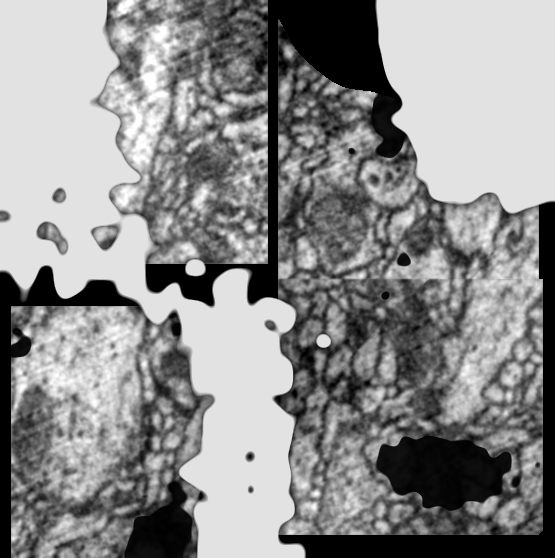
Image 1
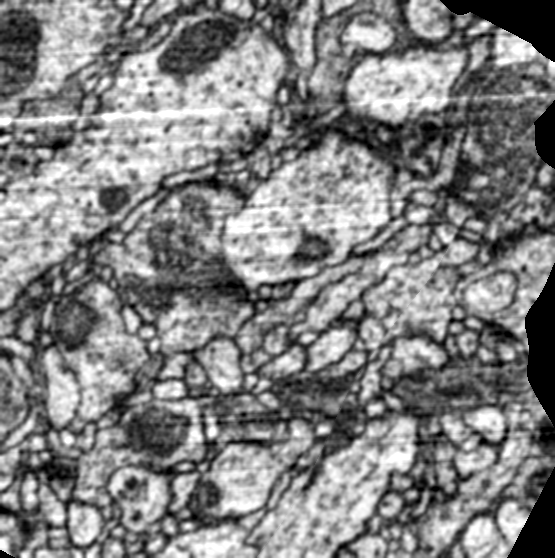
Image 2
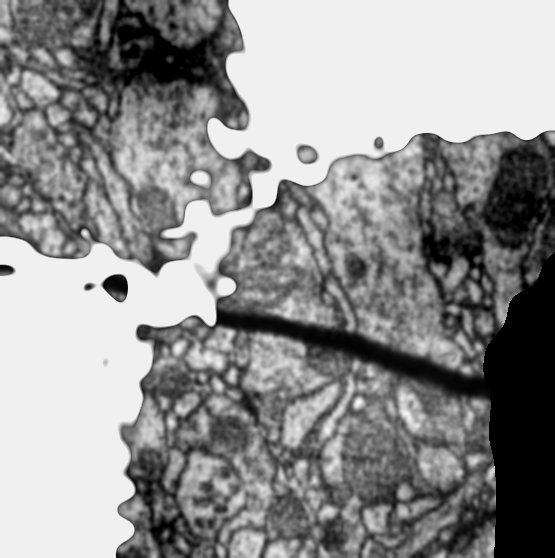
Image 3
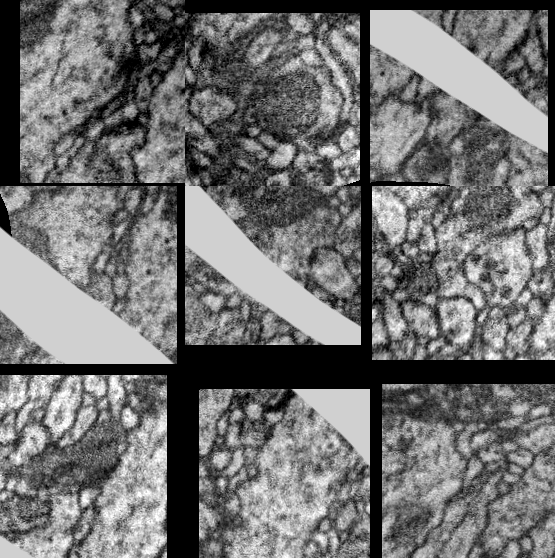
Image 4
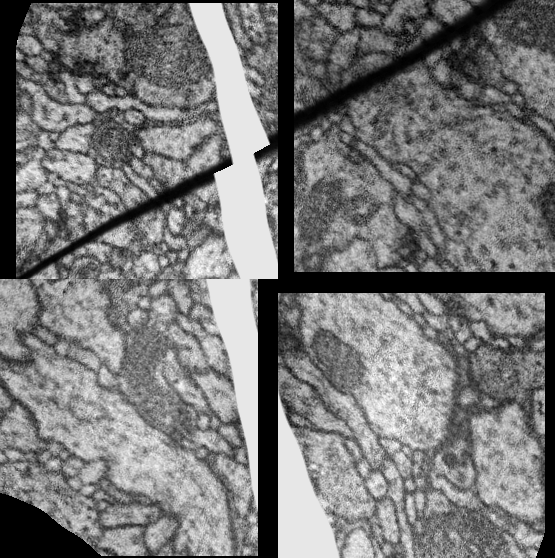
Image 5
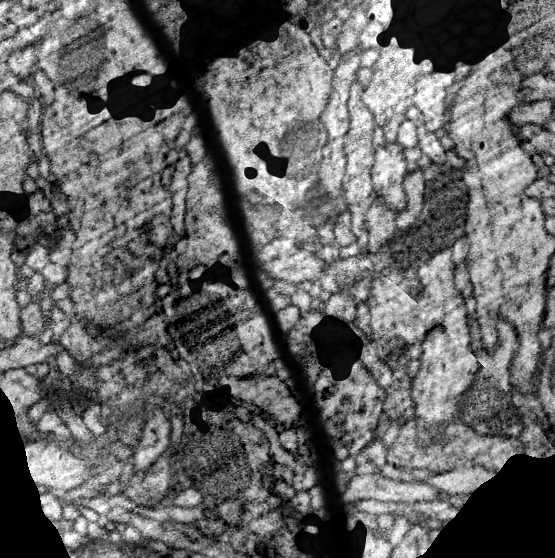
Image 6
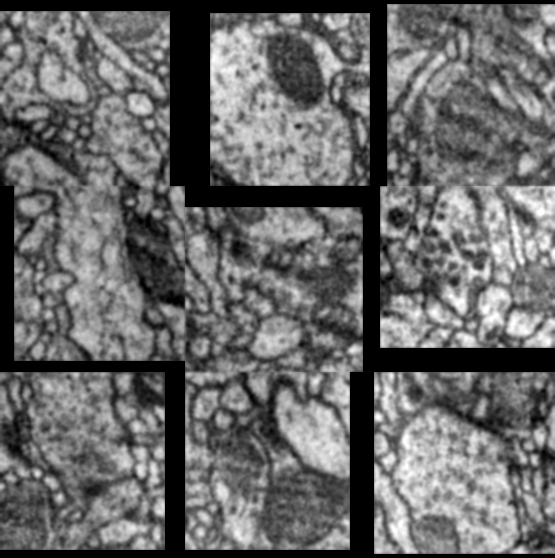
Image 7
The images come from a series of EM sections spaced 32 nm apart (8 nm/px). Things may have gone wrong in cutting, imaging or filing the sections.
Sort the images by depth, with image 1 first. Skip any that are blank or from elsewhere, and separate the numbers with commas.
1, 2, 4, 3, 6, 5, 7

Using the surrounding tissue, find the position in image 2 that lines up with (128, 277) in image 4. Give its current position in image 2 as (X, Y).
(99, 103)

